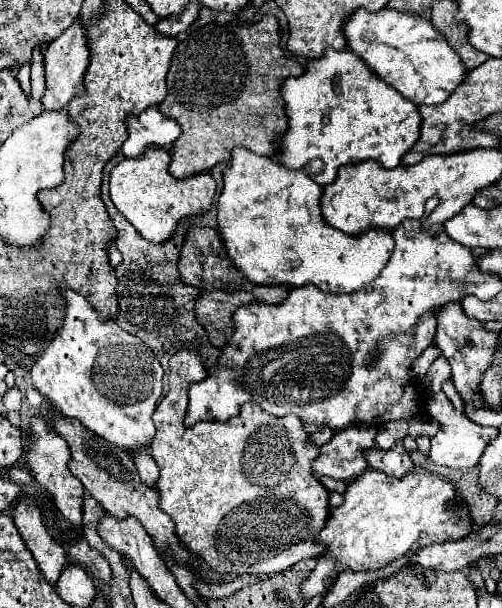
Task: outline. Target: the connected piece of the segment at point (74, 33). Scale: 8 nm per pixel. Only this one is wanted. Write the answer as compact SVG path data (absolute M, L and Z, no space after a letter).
M72 22L56 40L48 44L48 50L44 52L44 68L46 68L46 94L42 98L44 110L62 110L68 106L68 102L84 92L82 86L82 76L84 70L88 68L88 42L86 42L86 32L82 22Z

